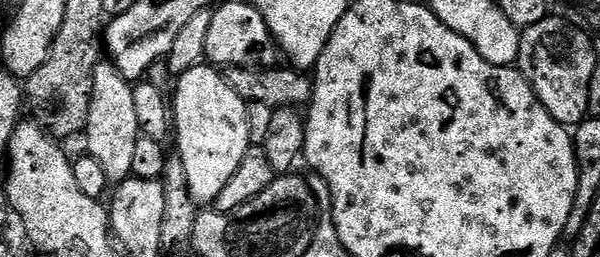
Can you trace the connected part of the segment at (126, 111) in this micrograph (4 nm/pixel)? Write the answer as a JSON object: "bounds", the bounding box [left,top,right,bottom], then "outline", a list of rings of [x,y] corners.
{"bounds":[84,60,140,184],"outline":[[[109,60],[99,61],[94,69],[92,104],[88,112],[88,124],[84,131],[89,157],[100,160],[107,183],[117,184],[132,175],[132,160],[136,157],[136,140],[140,136],[136,107],[132,101],[134,86]]]}

